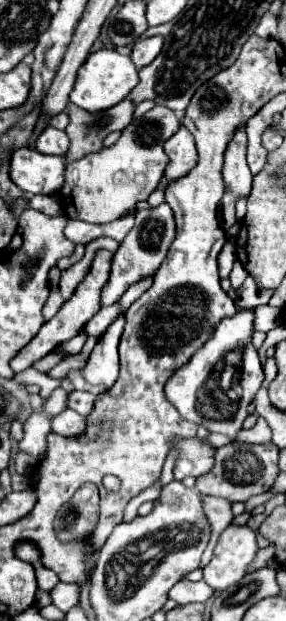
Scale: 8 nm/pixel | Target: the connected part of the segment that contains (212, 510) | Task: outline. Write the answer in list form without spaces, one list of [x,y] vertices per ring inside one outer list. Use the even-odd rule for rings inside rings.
[[[202,495],[202,507],[204,507],[204,513],[206,513],[206,519],[210,523],[210,529],[212,529],[212,535],[210,535],[210,543],[206,547],[201,559],[200,568],[203,569],[206,563],[210,561],[212,557],[212,551],[216,547],[216,541],[220,537],[220,533],[230,525],[232,521],[232,511],[230,511],[230,503],[226,499],[218,499],[218,497],[210,497],[210,495]]]

